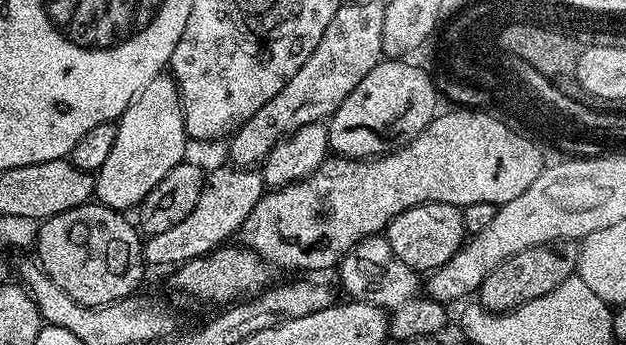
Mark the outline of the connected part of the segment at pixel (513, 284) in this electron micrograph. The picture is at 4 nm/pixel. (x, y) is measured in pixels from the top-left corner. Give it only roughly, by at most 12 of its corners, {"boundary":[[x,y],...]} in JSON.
{"boundary":[[576,241],[506,258],[478,303],[509,313],[554,291],[580,263]]}

